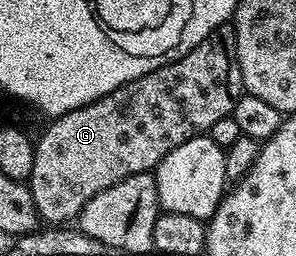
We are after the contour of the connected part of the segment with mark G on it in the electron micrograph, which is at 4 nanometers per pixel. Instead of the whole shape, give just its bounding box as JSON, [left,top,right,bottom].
[30,22,243,225]

